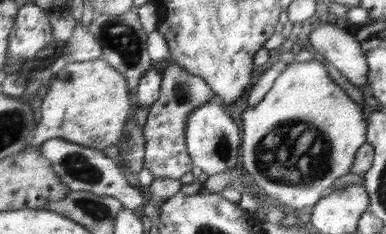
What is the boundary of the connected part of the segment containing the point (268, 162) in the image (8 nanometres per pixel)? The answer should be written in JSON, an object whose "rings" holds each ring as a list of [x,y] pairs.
{"rings":[[[315,59],[287,65],[265,97],[255,107],[243,111],[243,126],[243,166],[249,177],[259,190],[302,215],[305,208],[315,206],[330,192],[338,178],[351,172],[357,149],[365,143],[365,132],[368,132],[363,110],[329,78],[325,66]]]}

